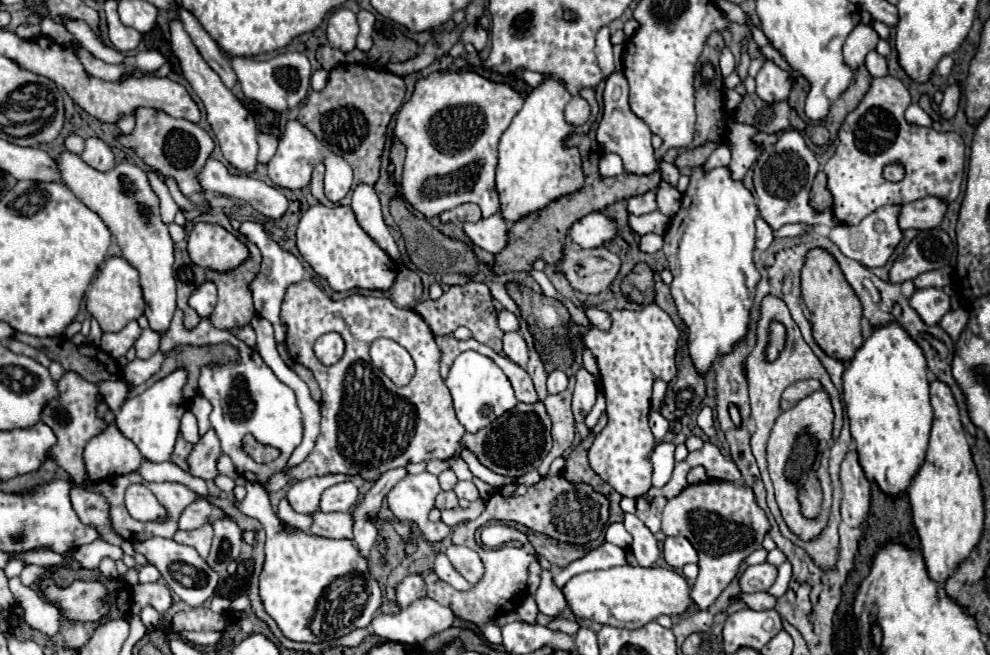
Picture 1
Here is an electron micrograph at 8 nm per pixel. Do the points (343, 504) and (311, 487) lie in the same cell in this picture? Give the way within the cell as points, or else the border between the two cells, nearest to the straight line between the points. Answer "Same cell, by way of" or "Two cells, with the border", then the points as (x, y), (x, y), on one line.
Two cells, with the border (318, 511), (320, 498), (322, 498), (324, 490), (327, 490), (329, 487), (332, 487), (333, 485), (339, 483), (349, 481), (356, 482)

